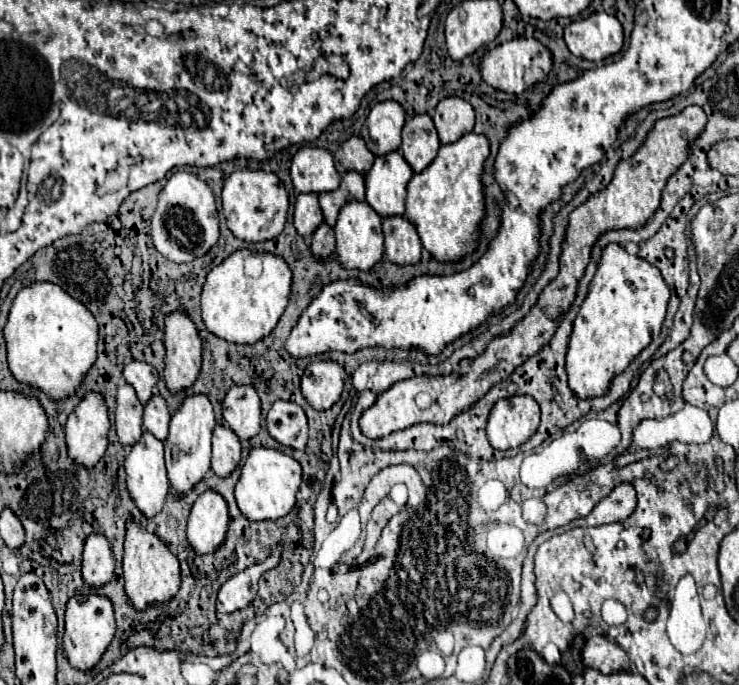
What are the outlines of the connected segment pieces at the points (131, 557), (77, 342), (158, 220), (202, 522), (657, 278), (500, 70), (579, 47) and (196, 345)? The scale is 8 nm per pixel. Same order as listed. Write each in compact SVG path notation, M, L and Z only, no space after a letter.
M137 521L127 523L123 577L125 577L125 593L137 611L145 611L153 605L169 603L177 595L179 583L181 583L177 557L169 551L169 547L157 535L145 531Z
M53 283L23 287L13 301L3 333L7 343L7 363L13 377L31 389L47 393L53 401L75 395L97 359L95 317L85 305Z
M185 171L171 175L159 195L159 205L151 219L151 237L155 249L173 263L189 263L203 257L219 239L217 205L207 183Z
M205 491L197 497L189 523L187 541L199 555L209 555L225 543L229 527L229 511L225 499L215 491Z
M607 245L589 285L587 299L575 317L567 349L565 369L569 387L579 399L605 395L613 377L623 373L641 349L661 333L669 297L671 291L657 267L637 255L629 255L619 245Z
M513 39L485 53L481 61L481 75L483 81L495 89L501 89L505 93L523 93L529 89L529 85L525 83L525 73L531 67L539 67L545 75L549 75L551 65L553 65L551 51L543 43L539 43L537 39Z
M593 13L565 27L565 43L569 51L581 59L603 61L621 51L623 27L613 15Z
M181 311L165 319L165 349L165 385L171 393L181 393L201 371L201 339L193 321Z

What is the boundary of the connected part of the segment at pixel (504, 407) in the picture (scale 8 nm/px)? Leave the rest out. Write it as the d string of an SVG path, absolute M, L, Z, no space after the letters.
M533 397L501 399L489 413L487 439L493 449L507 451L523 445L539 427L539 405Z

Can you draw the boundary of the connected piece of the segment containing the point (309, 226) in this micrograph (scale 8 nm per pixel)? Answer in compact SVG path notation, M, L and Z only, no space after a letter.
M303 193L295 201L295 215L293 215L295 229L301 237L311 237L315 229L323 223L323 213L317 201L317 195Z

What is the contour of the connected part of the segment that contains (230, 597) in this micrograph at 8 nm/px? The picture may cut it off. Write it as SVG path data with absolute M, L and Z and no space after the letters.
M253 565L227 579L217 595L217 611L233 613L245 609L257 595L257 581L261 575L263 575L261 567Z

